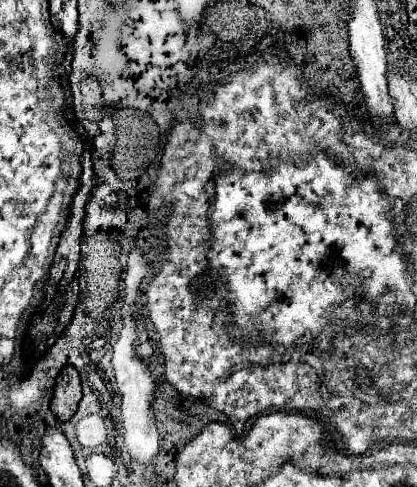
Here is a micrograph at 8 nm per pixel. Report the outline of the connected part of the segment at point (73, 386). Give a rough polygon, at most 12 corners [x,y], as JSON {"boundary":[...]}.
{"boundary":[[75,366],[59,372],[51,412],[69,420],[81,400]]}

